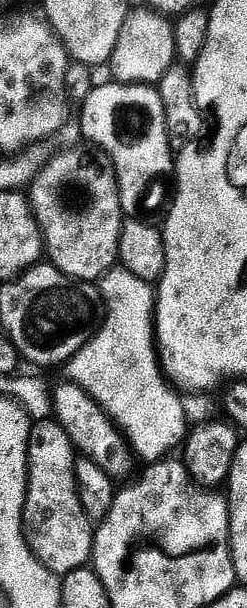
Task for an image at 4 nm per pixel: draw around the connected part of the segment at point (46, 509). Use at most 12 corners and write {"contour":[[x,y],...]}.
{"contour":[[55,419],[28,436],[24,538],[57,575],[92,560],[78,454]]}

